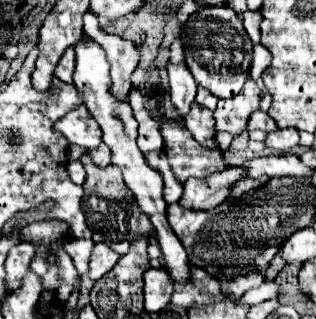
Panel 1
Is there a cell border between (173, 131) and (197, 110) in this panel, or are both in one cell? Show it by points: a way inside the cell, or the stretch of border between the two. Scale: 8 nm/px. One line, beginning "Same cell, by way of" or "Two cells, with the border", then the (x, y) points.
Two cells, with the border (180, 119), (182, 123), (184, 123), (184, 127), (191, 133), (191, 136), (197, 142), (199, 142), (200, 145), (206, 146), (208, 149), (216, 149)

